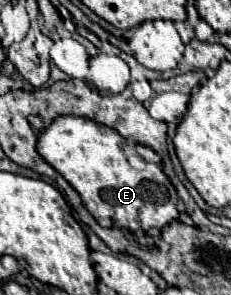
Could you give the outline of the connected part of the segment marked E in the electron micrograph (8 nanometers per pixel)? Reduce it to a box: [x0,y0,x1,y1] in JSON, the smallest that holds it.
[36,116,178,232]

